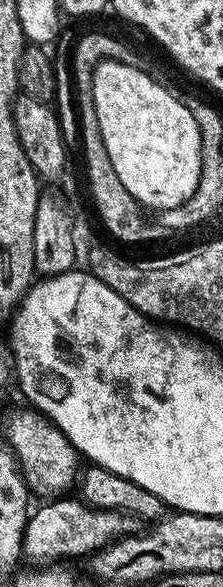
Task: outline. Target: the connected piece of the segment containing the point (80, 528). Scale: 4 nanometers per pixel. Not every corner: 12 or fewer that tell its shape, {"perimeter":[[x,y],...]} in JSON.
{"perimeter":[[52,497],[28,516],[22,555],[54,565],[95,553],[141,520]]}

